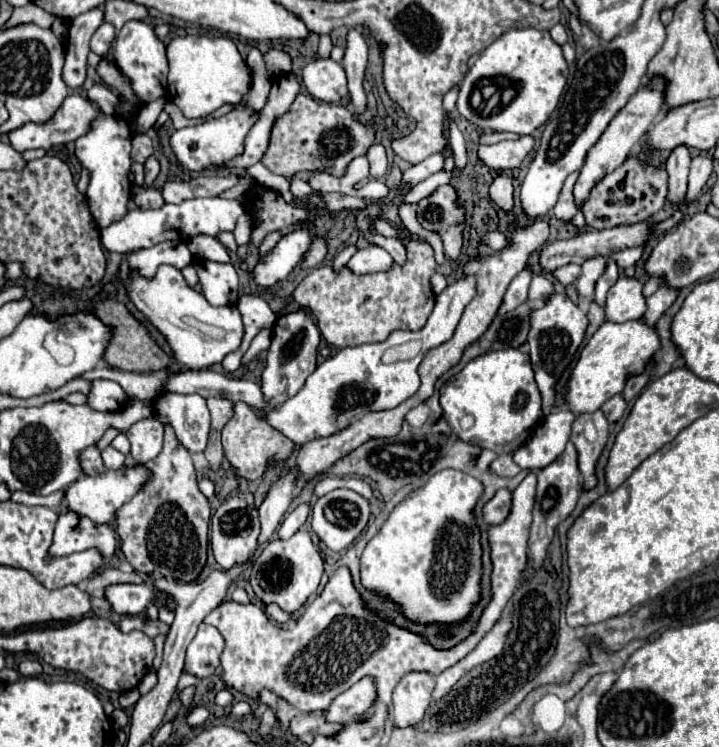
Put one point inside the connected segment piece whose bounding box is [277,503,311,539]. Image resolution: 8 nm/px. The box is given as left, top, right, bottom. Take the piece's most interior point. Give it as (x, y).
(291, 523)

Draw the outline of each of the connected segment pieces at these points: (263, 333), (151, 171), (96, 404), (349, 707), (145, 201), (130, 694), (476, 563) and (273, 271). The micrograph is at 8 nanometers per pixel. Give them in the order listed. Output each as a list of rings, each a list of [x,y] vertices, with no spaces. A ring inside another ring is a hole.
[[[261,329],[261,331],[255,335],[255,339],[251,341],[247,353],[243,355],[243,363],[249,363],[251,359],[255,359],[261,351],[265,351],[265,349],[269,347],[269,343],[271,343],[271,329]]]
[[[149,157],[143,167],[145,167],[145,187],[151,187],[155,177],[159,175],[159,161],[155,157]]]
[[[95,379],[91,381],[87,403],[95,411],[117,411],[127,403],[127,395],[125,391],[121,391],[121,387],[115,381]]]
[[[363,677],[331,703],[331,707],[327,709],[327,719],[333,723],[349,723],[353,717],[371,711],[375,699],[377,699],[375,679]]]
[[[137,187],[137,189],[133,191],[133,201],[135,201],[137,207],[141,207],[141,209],[159,209],[159,207],[165,203],[159,191],[155,191],[155,189],[145,189],[145,187]]]
[[[137,688],[125,691],[125,693],[122,693],[119,698],[119,703],[123,709],[128,709],[137,703],[139,698],[141,697],[141,694],[137,690]]]
[[[443,469],[433,475],[419,491],[413,491],[391,511],[381,531],[367,543],[361,557],[363,585],[369,591],[389,595],[411,621],[463,621],[479,599],[481,543],[471,511],[481,493],[483,485],[467,473]],[[437,539],[445,539],[445,573],[433,579]]]
[[[299,229],[295,233],[285,235],[277,247],[259,261],[259,265],[253,269],[257,285],[269,289],[277,281],[283,281],[289,277],[289,273],[297,267],[301,255],[307,251],[311,243],[311,235],[307,229]]]

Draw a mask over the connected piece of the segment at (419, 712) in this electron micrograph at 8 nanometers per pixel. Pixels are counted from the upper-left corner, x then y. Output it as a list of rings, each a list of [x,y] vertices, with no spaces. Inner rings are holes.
[[[413,671],[401,677],[393,691],[393,707],[391,721],[397,727],[417,725],[431,701],[431,693],[435,687],[435,677],[425,671]]]

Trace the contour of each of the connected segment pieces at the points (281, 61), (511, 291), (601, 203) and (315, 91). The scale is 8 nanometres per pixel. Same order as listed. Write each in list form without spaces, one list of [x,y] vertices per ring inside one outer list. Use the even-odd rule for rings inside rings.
[[[269,49],[265,53],[265,63],[267,63],[269,75],[283,75],[291,71],[291,57],[279,49]]]
[[[525,267],[509,285],[505,297],[503,297],[503,305],[499,309],[499,313],[507,313],[511,309],[515,309],[517,305],[527,301],[527,293],[529,293],[529,283],[533,279],[533,271],[529,267]]]
[[[627,157],[623,165],[615,171],[607,173],[593,189],[581,211],[585,215],[585,223],[591,229],[607,229],[619,225],[631,225],[647,221],[651,215],[663,209],[667,203],[667,171],[663,167],[655,167],[649,161],[639,157]]]
[[[315,59],[303,69],[303,83],[307,91],[327,103],[339,103],[349,95],[345,69],[333,59]]]

